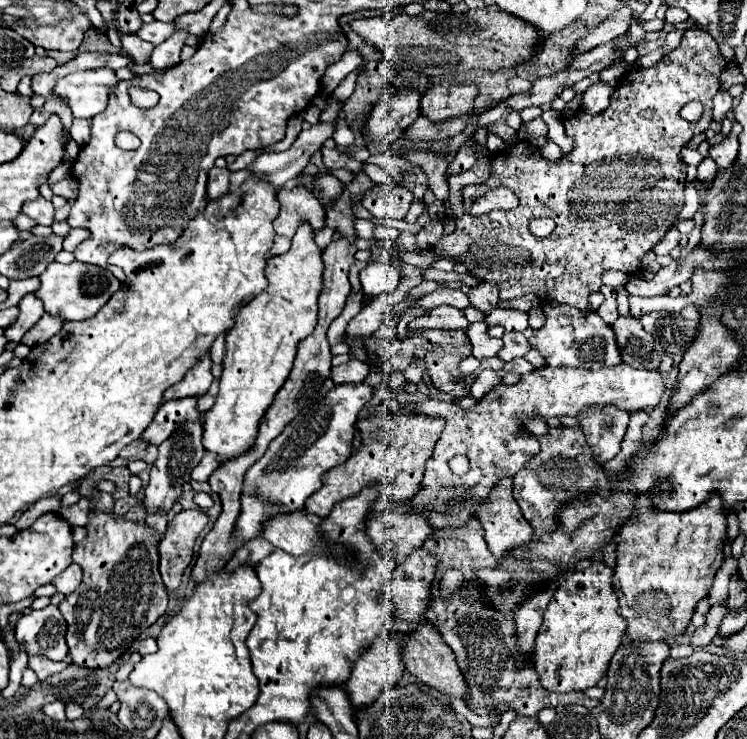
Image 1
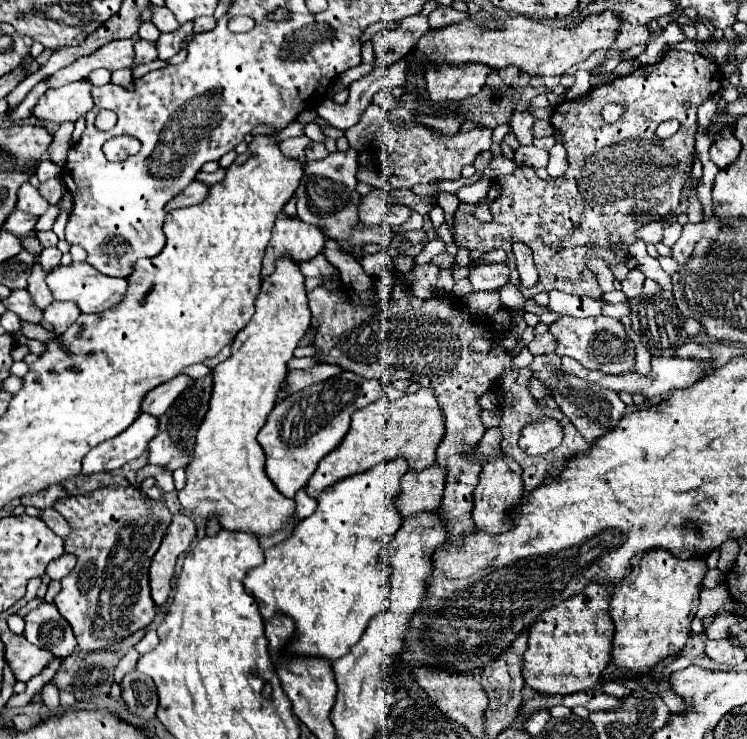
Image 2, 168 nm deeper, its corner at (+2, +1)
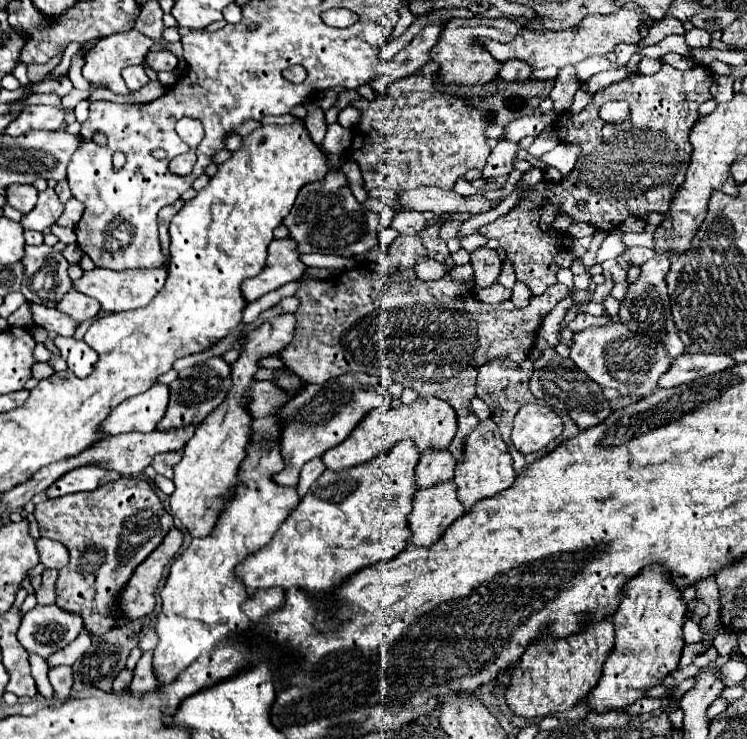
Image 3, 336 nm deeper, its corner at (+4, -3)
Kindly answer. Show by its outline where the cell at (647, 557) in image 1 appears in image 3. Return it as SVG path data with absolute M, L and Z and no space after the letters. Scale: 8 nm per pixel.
M654 567L642 569L640 575L626 585L624 599L612 617L616 633L614 649L604 663L598 685L588 695L590 711L606 713L624 709L646 697L650 687L660 685L662 679L678 667L684 647L682 625L686 621L686 603L680 595L680 589L668 581L668 573Z

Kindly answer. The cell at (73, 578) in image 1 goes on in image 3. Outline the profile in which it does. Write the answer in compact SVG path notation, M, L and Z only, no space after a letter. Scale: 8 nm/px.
M40 537L36 539L36 549L40 553L40 563L46 569L62 569L62 565L68 563L68 551L58 541Z

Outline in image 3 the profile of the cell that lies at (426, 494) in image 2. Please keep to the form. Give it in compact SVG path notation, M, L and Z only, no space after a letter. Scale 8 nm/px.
M426 449L420 457L420 463L416 467L416 481L418 489L426 489L428 485L444 483L454 477L456 459L446 449Z

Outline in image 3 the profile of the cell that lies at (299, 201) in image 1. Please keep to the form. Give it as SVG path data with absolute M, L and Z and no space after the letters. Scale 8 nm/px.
M274 239L268 247L268 259L262 273L244 281L242 285L244 299L252 303L286 283L300 279L304 275L306 265L300 263L298 257L300 255L296 253L296 249L292 249L292 239L280 239L280 241Z

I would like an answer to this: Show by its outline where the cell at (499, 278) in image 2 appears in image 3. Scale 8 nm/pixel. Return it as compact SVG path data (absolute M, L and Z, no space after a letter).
M480 247L480 249L472 251L470 263L474 267L474 279L476 279L478 287L490 287L500 275L502 261L494 249Z

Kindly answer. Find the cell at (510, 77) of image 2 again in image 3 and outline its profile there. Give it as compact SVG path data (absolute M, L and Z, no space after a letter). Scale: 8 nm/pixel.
M508 59L504 61L498 77L502 81L526 81L530 75L532 75L532 67L526 63L526 61L520 61L520 59Z

